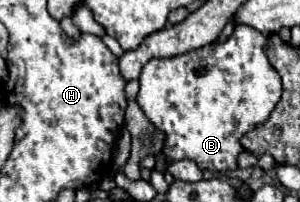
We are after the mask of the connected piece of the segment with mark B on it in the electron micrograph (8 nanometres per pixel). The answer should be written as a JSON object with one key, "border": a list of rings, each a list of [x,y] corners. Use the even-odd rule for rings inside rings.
{"border":[[[237,24],[233,34],[227,40],[215,40],[213,44],[207,44],[203,48],[197,48],[193,52],[173,56],[173,58],[163,58],[163,60],[149,60],[139,76],[139,106],[143,114],[149,118],[149,122],[165,134],[165,146],[163,154],[167,164],[177,162],[183,158],[189,158],[197,162],[201,170],[211,170],[211,172],[225,172],[225,170],[237,170],[237,156],[243,152],[241,146],[241,136],[257,126],[261,126],[277,106],[281,98],[281,78],[277,70],[271,66],[265,46],[267,46],[269,36],[263,32],[247,26],[247,24]],[[221,88],[243,88],[243,110],[231,98],[227,92]]]}

